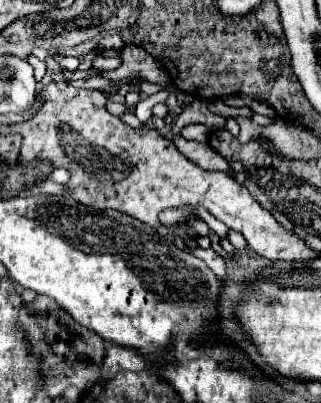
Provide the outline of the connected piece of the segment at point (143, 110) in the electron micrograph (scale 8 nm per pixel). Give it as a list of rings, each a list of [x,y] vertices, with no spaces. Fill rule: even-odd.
[[[171,86],[159,90],[157,94],[153,94],[153,96],[149,96],[149,98],[139,100],[137,106],[135,106],[135,116],[137,116],[141,122],[147,122],[147,120],[151,118],[151,108],[153,108],[155,104],[159,104],[159,102],[165,102],[169,94],[173,94],[173,88],[171,88]]]

